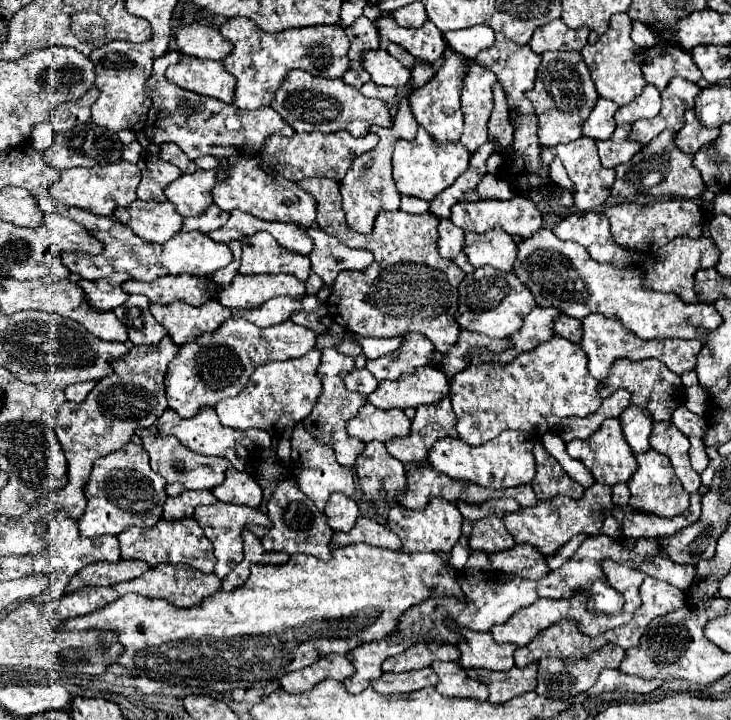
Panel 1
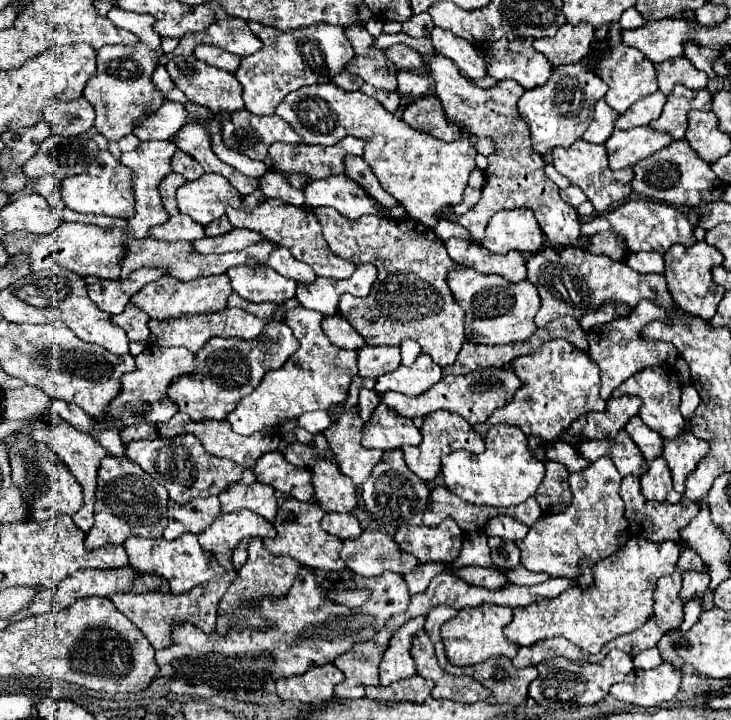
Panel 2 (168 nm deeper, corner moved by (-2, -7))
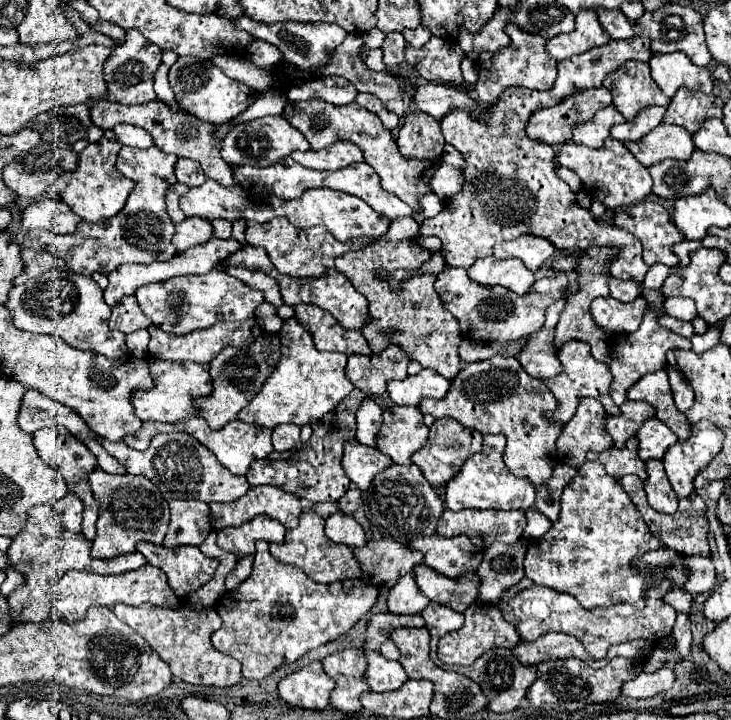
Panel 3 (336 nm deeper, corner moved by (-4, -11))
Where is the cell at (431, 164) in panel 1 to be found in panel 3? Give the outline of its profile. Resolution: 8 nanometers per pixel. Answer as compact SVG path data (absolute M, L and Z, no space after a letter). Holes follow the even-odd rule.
M308 99L308 101L294 101L294 103L286 103L284 113L282 113L292 127L296 127L306 141L310 143L310 147L314 151L318 149L326 149L328 145L336 143L336 141L350 141L354 145L358 145L364 151L364 161L378 173L382 187L388 193L394 193L396 197L400 197L404 203L408 203L414 211L420 211L420 197L432 193L430 187L430 179L434 175L434 171L438 169L438 161L430 161L430 159L406 159L394 137L392 131L388 131L380 117L372 111L366 111L362 105L348 103L348 105L330 105L326 101L320 99Z

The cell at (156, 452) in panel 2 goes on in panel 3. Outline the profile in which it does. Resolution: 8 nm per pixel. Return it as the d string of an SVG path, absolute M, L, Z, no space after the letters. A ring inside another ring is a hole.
M162 433L156 435L146 451L136 451L126 447L124 443L110 443L106 439L98 439L102 447L120 459L120 463L126 467L128 473L132 475L144 475L148 477L154 485L158 485L164 491L164 497L168 501L172 499L182 499L182 501L206 501L206 503L230 503L236 501L238 497L246 495L250 489L248 481L244 475L234 475L222 467L214 453L206 449L198 439L194 439L188 433Z

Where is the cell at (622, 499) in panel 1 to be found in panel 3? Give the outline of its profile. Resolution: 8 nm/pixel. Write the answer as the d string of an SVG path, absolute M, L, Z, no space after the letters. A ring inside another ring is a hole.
M626 475L618 481L624 491L630 495L632 503L636 505L636 509L640 511L644 523L650 527L652 535L664 545L664 547L674 547L678 549L682 555L696 555L696 557L710 557L710 549L708 549L708 525L702 523L702 511L706 511L706 505L702 501L702 497L698 493L692 493L690 497L682 499L678 503L678 511L674 515L664 515L654 511L648 501L646 501L646 493L642 487L642 479L638 479L636 475Z

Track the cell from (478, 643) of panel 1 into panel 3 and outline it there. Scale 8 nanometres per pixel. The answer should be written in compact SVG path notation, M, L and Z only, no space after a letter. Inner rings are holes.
M472 603L464 611L464 615L466 615L464 627L444 635L440 639L440 643L438 643L438 657L440 657L442 663L446 663L446 665L472 665L480 655L484 655L486 651L490 651L494 647L514 649L520 643L518 631L504 619L504 615L502 615L502 611L498 607Z

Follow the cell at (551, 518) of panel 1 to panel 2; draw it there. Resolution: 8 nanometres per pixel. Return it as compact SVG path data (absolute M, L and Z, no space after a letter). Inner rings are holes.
M600 457L592 461L586 469L570 473L572 503L564 513L544 515L528 535L518 541L522 553L522 565L528 571L548 573L550 577L576 579L578 587L584 591L592 587L592 567L616 553L620 543L620 533L628 529L628 519L624 515L624 501L620 499L620 473L610 459Z

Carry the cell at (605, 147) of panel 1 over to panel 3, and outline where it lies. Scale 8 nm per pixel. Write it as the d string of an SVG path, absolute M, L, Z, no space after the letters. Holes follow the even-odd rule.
M658 125L638 141L626 141L624 147L644 165L650 167L664 159L690 159L694 151L692 135L678 125Z

